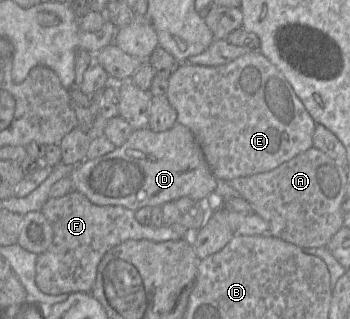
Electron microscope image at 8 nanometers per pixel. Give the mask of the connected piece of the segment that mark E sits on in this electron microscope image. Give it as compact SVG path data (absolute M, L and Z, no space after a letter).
M248 52L220 66L181 63L168 78L166 97L177 112L176 122L190 129L217 180L273 170L313 147L316 122L284 75L260 52Z

